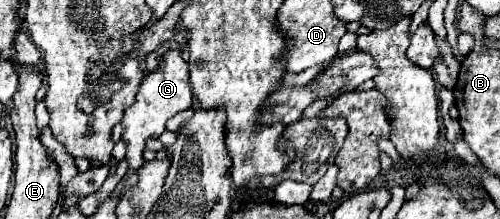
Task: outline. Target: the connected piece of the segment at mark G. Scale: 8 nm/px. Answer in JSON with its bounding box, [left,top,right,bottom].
[122,49,192,191]

